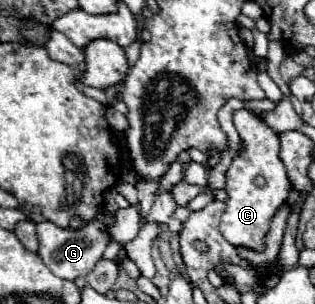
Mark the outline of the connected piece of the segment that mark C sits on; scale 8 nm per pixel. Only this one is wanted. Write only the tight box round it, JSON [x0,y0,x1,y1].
[219,109,291,251]

